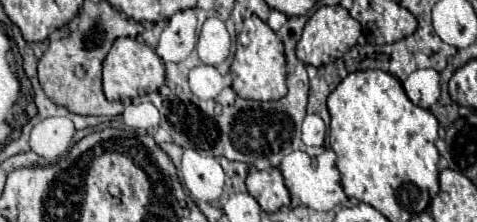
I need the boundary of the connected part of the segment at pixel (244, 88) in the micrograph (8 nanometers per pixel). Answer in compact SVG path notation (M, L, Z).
M251 16L243 22L237 34L237 52L231 64L231 88L247 100L279 100L287 94L285 86L285 54L283 42L279 36L257 16Z

